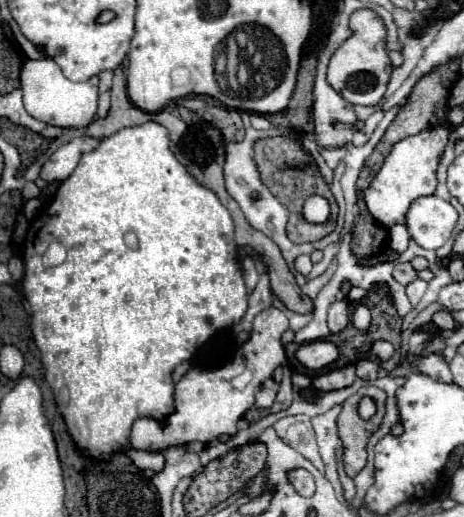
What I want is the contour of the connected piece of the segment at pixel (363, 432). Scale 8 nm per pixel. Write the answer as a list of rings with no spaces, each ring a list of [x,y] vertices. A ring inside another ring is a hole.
[[[361,387],[355,395],[351,395],[345,403],[343,403],[343,411],[339,415],[337,427],[339,427],[339,437],[343,441],[343,465],[345,465],[345,473],[349,477],[355,477],[365,465],[367,465],[367,443],[369,437],[379,429],[383,415],[385,415],[385,401],[387,395],[383,389],[377,387]],[[361,397],[373,397],[377,401],[377,413],[373,419],[363,421],[357,415],[357,403]]]

